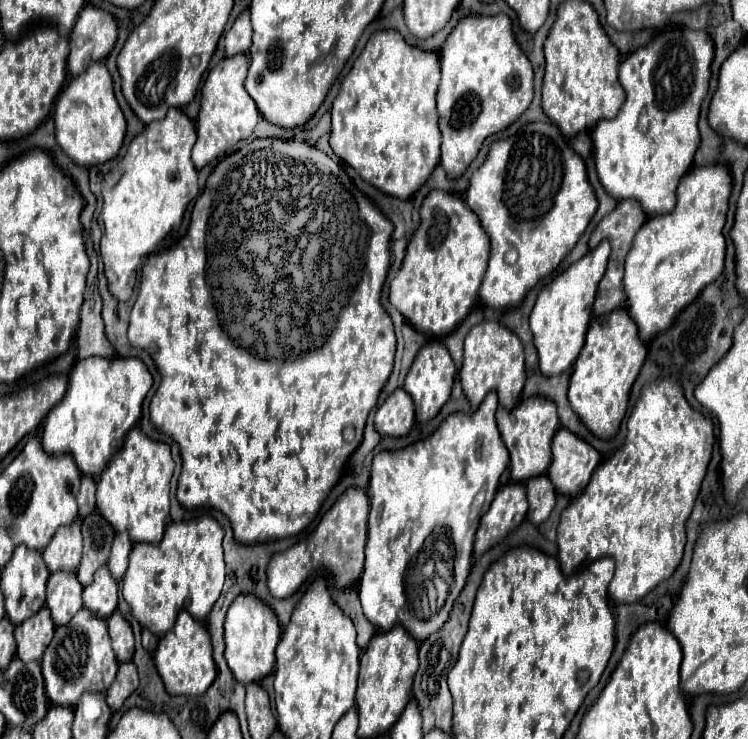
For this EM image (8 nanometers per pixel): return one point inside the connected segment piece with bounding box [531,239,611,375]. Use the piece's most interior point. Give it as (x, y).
(559, 320)

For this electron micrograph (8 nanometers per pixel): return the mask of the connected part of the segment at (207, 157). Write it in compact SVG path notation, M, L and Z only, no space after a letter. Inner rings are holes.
M239 53L235 57L225 57L215 65L201 89L201 109L197 117L197 143L193 147L193 163L197 169L211 163L215 157L223 155L237 141L247 139L261 119L255 101L245 91L245 79L249 71L249 57Z

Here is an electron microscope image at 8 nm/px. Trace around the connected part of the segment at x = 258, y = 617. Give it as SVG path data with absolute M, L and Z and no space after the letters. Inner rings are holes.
M239 595L225 619L225 659L229 669L241 683L261 681L275 667L275 647L281 639L281 625L273 609L269 609L255 595Z

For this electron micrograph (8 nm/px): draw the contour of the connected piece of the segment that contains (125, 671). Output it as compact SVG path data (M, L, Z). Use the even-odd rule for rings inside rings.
M125 661L125 663L119 663L119 671L117 671L117 677L113 681L113 685L107 689L107 701L109 701L109 707L113 711L117 711L123 701L137 689L139 685L139 675L137 675L137 667L133 661Z

